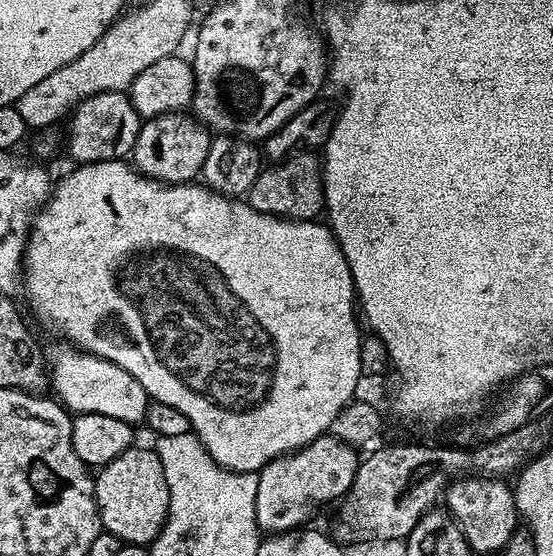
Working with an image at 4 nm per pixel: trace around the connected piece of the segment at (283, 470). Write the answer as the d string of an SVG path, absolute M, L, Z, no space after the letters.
M322 435L293 453L286 453L283 457L276 457L274 461L267 463L257 473L259 491L255 491L255 519L257 520L258 530L265 535L300 530L308 522L305 520L320 505L325 504L327 501L335 500L334 502L336 502L338 499L344 498L345 494L353 486L358 464L358 450L332 435Z

